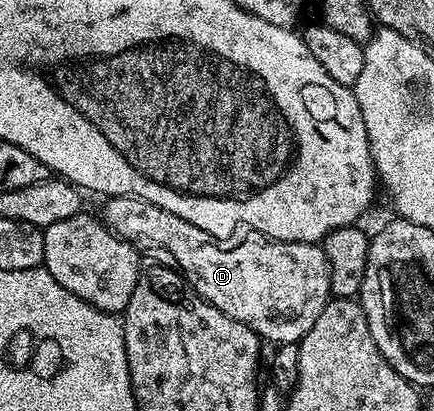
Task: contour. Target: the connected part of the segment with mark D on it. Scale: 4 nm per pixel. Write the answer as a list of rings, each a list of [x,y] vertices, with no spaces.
[[[130,194],[106,197],[105,207],[99,211],[99,217],[106,228],[123,240],[130,242],[138,252],[156,260],[160,265],[175,268],[177,273],[193,287],[193,290],[205,302],[219,308],[227,316],[247,324],[257,337],[266,343],[300,343],[301,338],[319,320],[319,312],[331,300],[331,280],[329,265],[324,249],[315,242],[274,242],[273,239],[249,232],[246,238],[212,238],[203,228],[179,220],[171,212],[159,208],[142,198]]]

